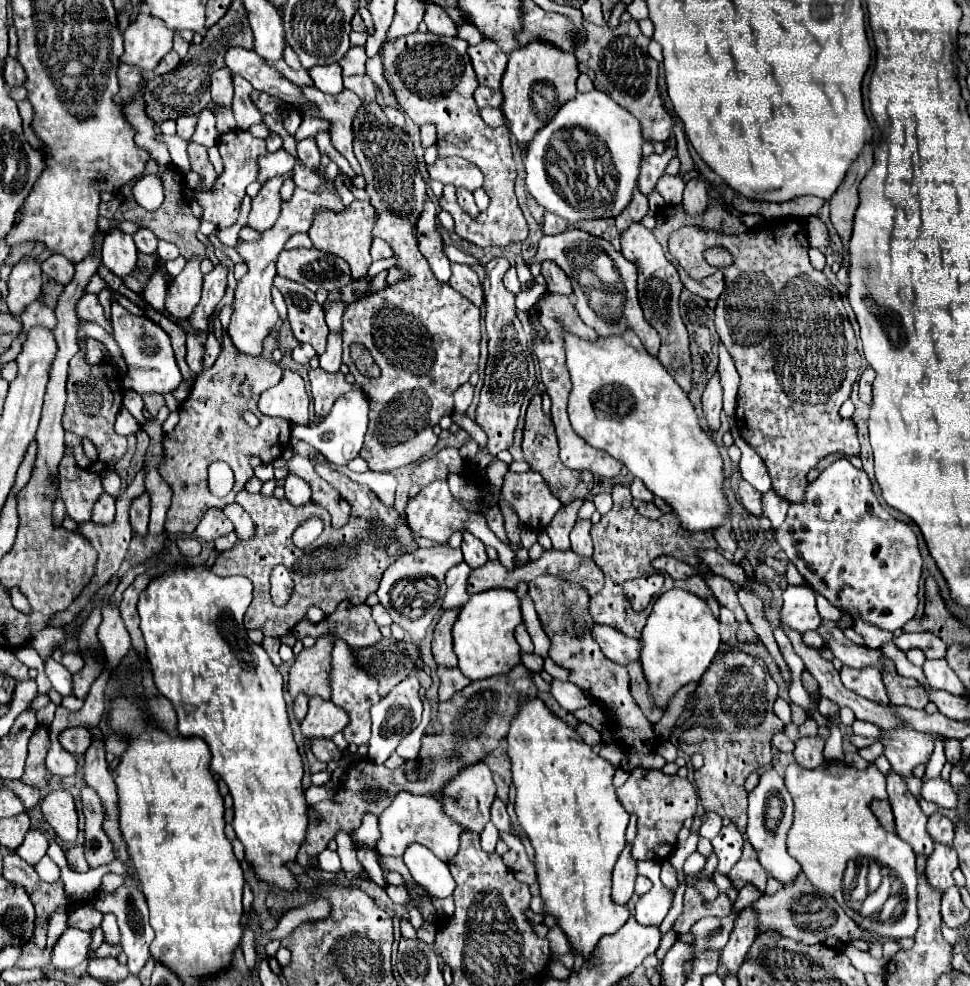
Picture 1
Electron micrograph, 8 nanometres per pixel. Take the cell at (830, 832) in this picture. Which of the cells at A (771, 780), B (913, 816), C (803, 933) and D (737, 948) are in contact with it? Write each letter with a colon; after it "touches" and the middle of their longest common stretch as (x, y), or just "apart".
A: touches (791, 825)
B: touches (906, 842)
C: touches (833, 898)
D: apart

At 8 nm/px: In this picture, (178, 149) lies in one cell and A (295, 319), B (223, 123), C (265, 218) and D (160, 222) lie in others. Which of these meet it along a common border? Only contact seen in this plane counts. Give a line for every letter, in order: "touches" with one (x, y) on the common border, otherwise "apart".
A: apart
B: apart
C: apart
D: touches (178, 169)

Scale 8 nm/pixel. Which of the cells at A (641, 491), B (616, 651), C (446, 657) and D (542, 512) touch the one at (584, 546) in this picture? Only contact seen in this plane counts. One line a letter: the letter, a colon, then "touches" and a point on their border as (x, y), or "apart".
A: apart
B: apart
C: apart
D: apart

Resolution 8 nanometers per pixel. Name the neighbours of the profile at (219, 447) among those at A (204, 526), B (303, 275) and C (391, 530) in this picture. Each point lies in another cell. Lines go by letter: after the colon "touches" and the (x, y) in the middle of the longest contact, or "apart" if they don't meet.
A: touches (203, 515)
B: apart
C: touches (236, 494)

